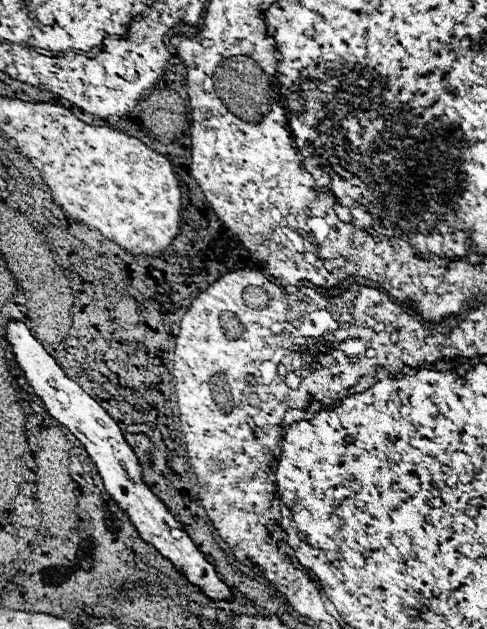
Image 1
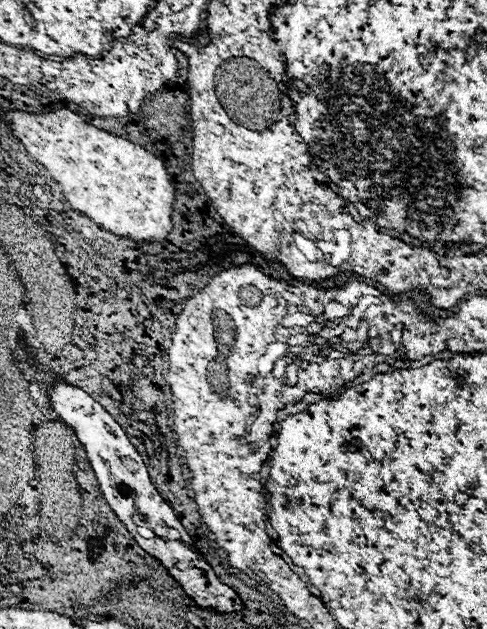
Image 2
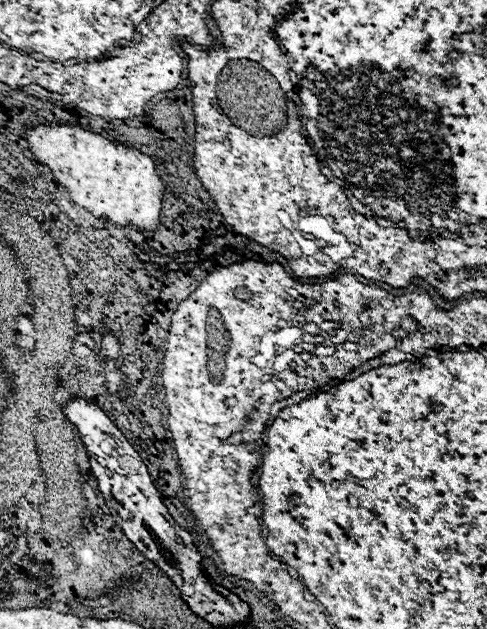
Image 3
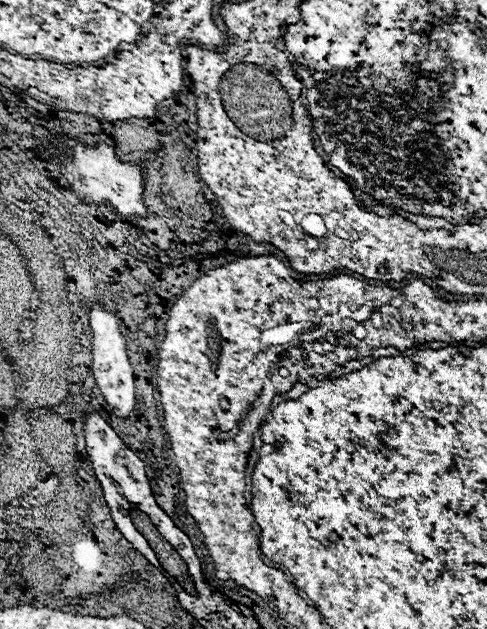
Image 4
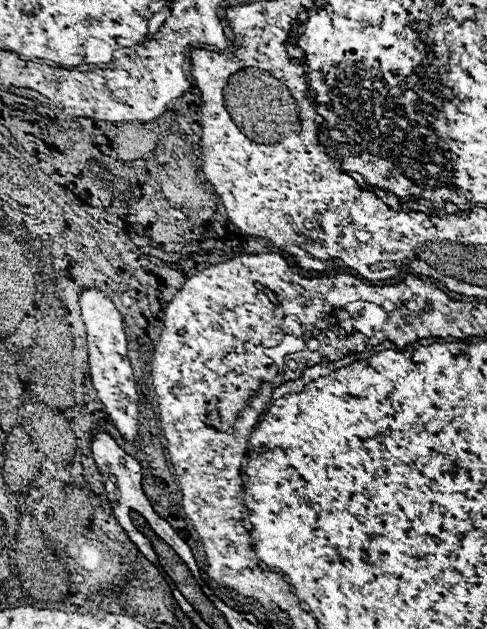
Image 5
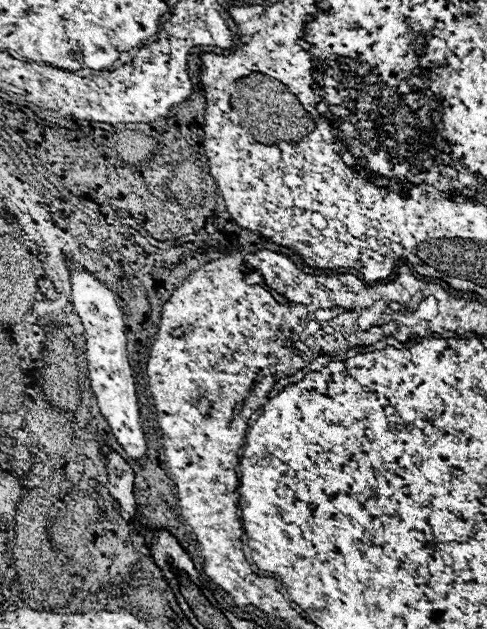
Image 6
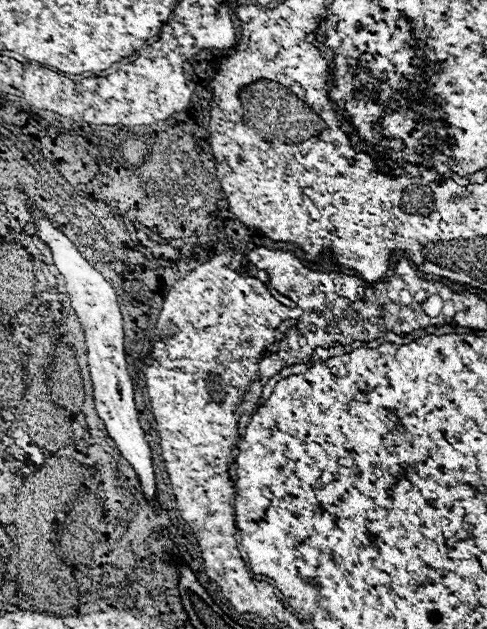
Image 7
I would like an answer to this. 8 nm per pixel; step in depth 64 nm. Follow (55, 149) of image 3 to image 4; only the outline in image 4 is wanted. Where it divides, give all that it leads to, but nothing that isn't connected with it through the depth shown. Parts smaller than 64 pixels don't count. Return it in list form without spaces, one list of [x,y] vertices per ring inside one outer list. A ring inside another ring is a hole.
[[[70,142],[74,148],[74,162],[64,166],[64,176],[68,178],[68,182],[72,184],[72,188],[76,190],[76,198],[84,204],[90,202],[108,202],[116,212],[124,214],[124,216],[132,216],[132,214],[146,214],[144,202],[142,202],[142,188],[144,188],[144,180],[142,180],[142,172],[138,164],[122,164],[118,162],[114,148],[100,144],[98,148],[84,148],[78,142]]]

